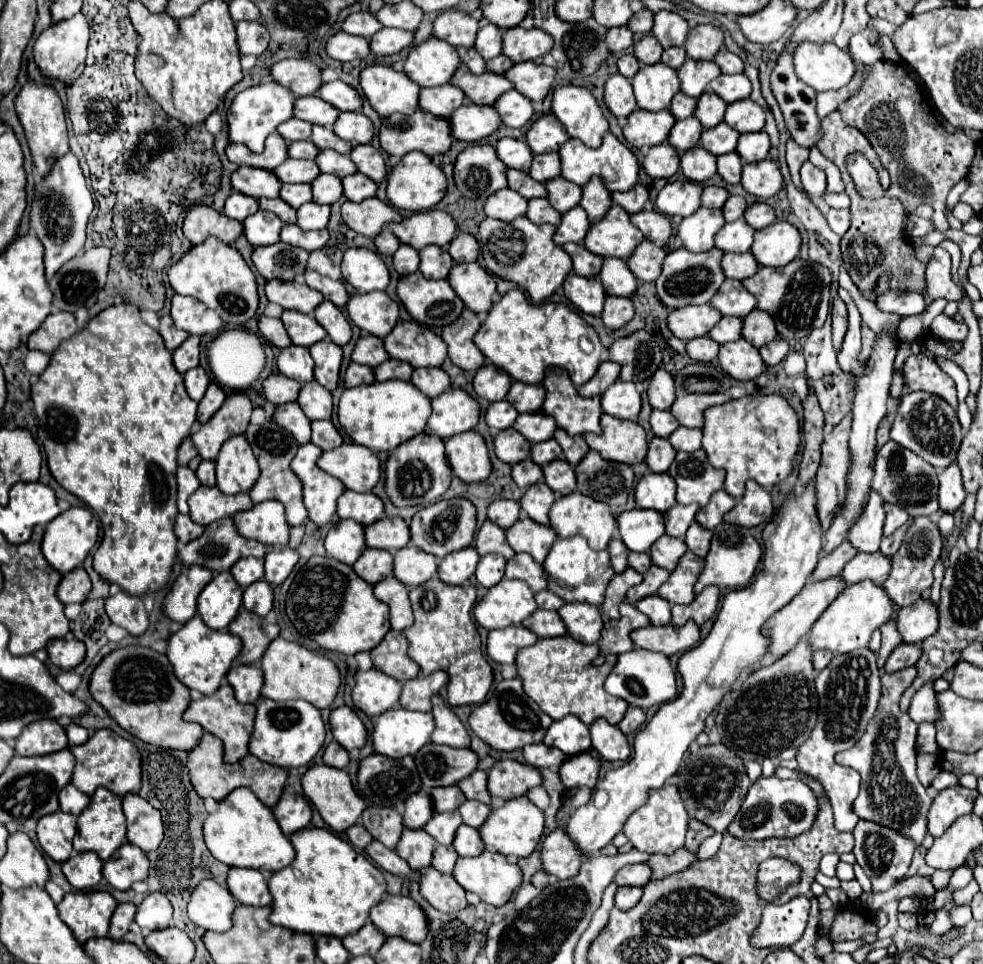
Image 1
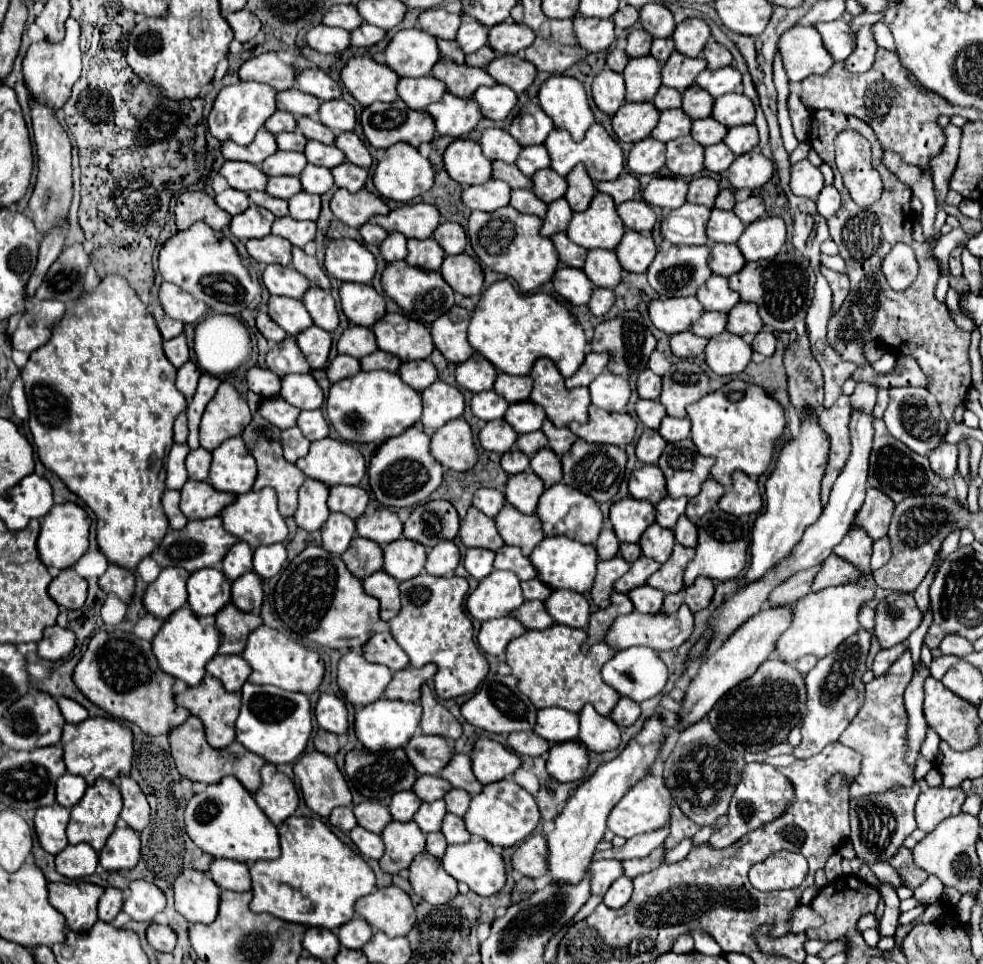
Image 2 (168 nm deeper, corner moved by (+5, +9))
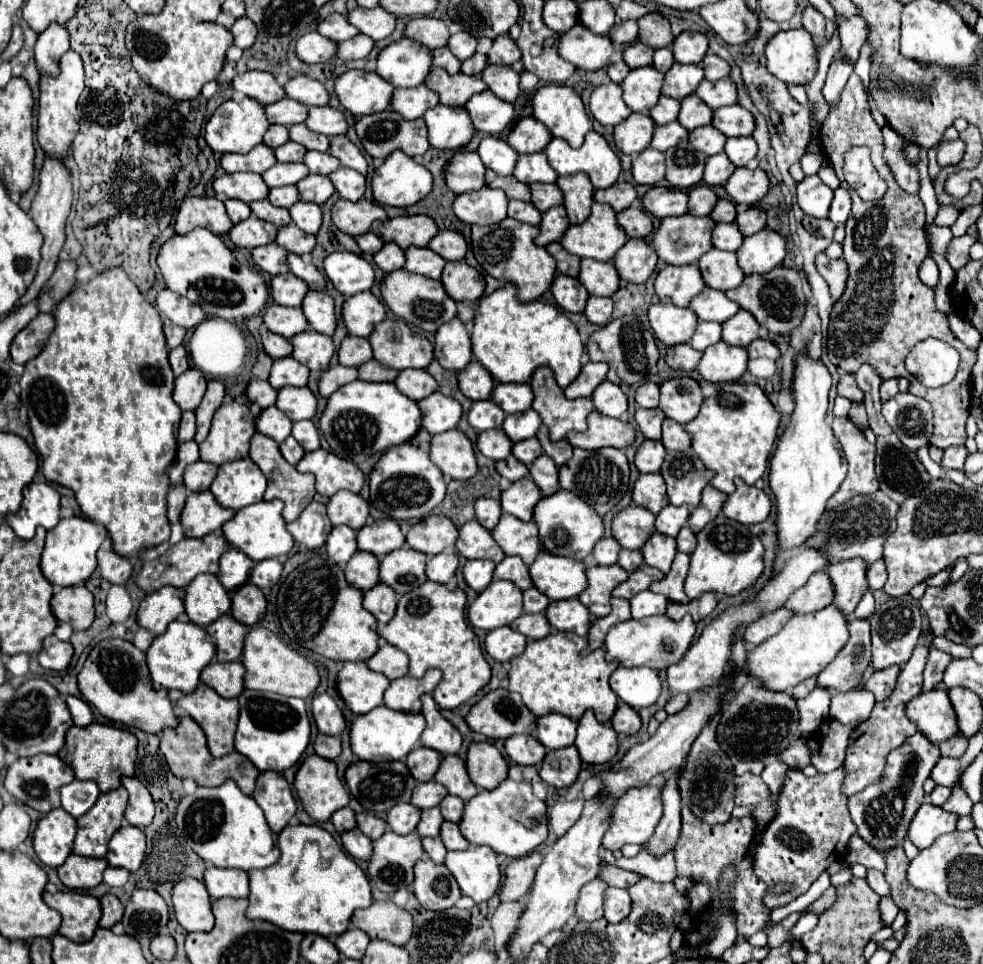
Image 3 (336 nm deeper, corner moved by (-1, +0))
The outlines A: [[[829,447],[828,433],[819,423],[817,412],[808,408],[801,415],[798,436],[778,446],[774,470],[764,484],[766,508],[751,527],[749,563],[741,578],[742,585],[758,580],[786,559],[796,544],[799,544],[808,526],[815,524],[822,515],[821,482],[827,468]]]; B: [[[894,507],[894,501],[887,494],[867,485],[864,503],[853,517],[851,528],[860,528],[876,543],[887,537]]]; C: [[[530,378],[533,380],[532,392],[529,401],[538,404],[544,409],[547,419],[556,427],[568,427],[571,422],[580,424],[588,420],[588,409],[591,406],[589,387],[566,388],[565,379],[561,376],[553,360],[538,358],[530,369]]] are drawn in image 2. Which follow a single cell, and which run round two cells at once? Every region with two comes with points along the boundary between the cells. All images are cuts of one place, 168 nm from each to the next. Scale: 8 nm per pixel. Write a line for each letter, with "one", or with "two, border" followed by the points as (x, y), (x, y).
A: one
B: one
C: one

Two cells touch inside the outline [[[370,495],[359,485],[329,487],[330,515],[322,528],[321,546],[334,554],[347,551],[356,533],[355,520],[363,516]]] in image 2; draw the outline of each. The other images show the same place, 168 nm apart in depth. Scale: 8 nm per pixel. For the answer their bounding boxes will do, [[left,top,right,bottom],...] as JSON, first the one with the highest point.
[[327,485,369,521],[321,512,356,554]]

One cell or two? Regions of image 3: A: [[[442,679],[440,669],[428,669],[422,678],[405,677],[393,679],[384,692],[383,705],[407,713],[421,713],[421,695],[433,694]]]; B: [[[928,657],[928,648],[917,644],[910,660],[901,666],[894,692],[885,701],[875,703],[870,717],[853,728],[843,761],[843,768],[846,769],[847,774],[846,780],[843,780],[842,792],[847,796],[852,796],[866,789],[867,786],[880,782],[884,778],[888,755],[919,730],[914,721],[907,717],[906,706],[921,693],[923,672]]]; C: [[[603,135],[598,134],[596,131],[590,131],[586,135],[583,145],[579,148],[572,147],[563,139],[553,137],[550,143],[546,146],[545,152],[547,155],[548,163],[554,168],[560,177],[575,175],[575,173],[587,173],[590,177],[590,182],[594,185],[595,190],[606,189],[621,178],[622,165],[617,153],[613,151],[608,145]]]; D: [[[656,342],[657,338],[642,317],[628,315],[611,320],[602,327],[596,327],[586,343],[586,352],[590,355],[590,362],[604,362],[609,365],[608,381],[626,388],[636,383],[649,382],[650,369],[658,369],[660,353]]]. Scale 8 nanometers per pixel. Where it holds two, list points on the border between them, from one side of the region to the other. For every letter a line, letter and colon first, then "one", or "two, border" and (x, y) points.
A: one
B: one
C: one
D: one

